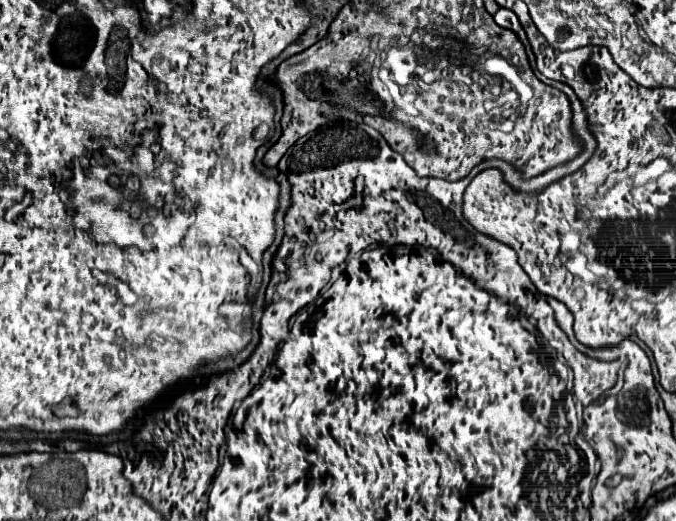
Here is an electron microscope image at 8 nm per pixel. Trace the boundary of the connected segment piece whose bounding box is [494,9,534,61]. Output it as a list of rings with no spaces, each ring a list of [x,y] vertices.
[[[500,9],[500,11],[494,15],[494,21],[496,21],[500,27],[512,29],[516,35],[520,35],[520,39],[522,39],[522,41],[524,41],[524,45],[526,45],[528,57],[530,57],[530,61],[532,61],[532,59],[534,59],[534,53],[532,53],[532,49],[530,49],[528,37],[526,37],[526,33],[524,33],[524,29],[522,29],[522,25],[520,25],[520,21],[518,21],[516,13],[514,13],[514,11],[510,11],[510,9]]]

